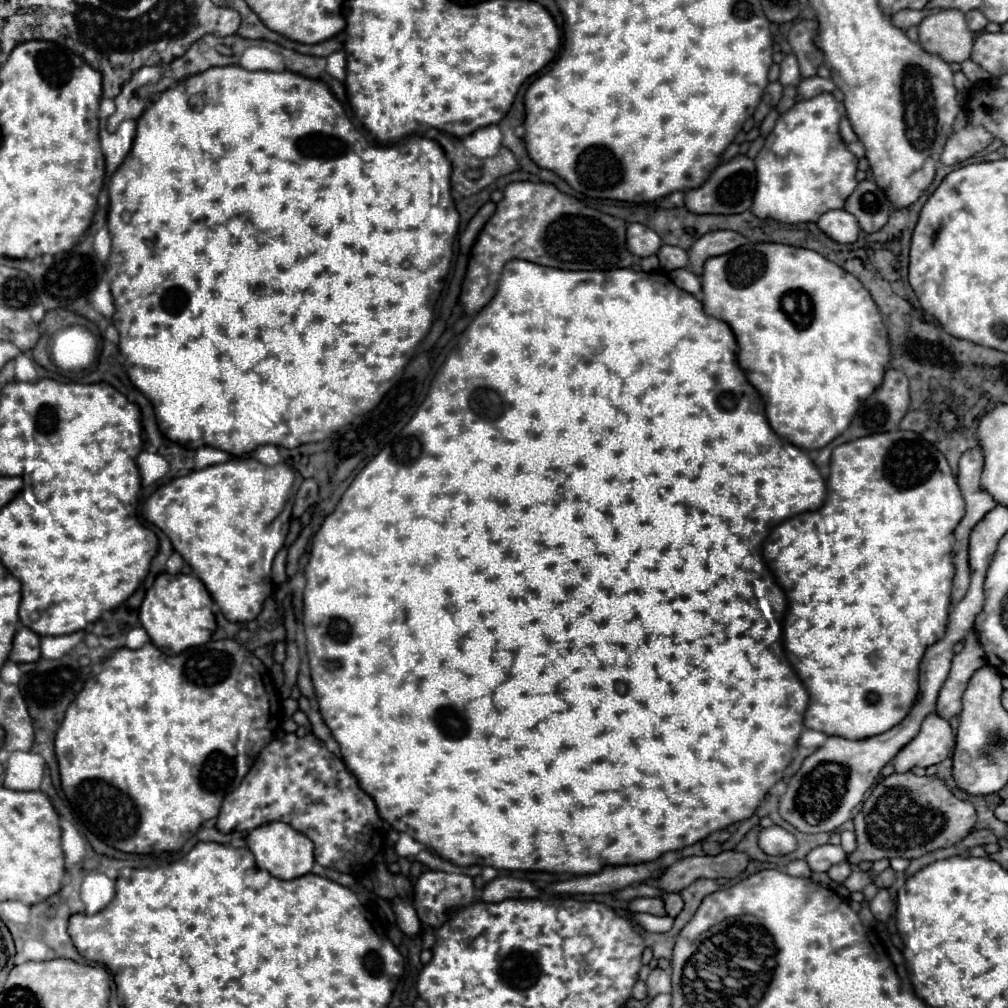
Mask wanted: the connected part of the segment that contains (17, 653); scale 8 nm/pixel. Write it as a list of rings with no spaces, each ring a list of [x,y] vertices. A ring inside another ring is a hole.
[[[22,628],[14,636],[14,646],[10,652],[10,660],[20,662],[36,662],[40,658],[40,636],[30,628]]]

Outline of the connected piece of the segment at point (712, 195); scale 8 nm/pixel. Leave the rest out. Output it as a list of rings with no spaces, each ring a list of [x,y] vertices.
[[[738,154],[732,160],[720,164],[700,188],[686,192],[686,208],[694,214],[740,214],[752,206],[754,190],[756,190],[754,160],[744,154]]]

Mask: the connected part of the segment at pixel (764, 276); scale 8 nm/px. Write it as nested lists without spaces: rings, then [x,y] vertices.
[[[776,242],[744,244],[730,254],[722,254],[722,256],[714,256],[714,258],[706,260],[704,274],[702,274],[702,292],[704,292],[704,310],[708,312],[708,316],[718,318],[732,328],[736,342],[738,342],[738,364],[746,372],[750,384],[754,384],[756,390],[762,394],[762,398],[766,402],[766,416],[768,416],[772,430],[780,438],[792,442],[794,446],[798,446],[802,450],[818,450],[818,448],[824,448],[826,444],[830,444],[836,436],[840,436],[848,428],[848,424],[852,422],[852,416],[856,414],[856,408],[860,408],[860,404],[876,388],[880,388],[880,380],[884,378],[886,366],[890,362],[888,330],[882,322],[882,314],[880,314],[876,302],[872,302],[870,292],[862,286],[862,282],[856,276],[842,270],[838,264],[826,260],[818,252],[788,246],[788,244],[776,244]]]

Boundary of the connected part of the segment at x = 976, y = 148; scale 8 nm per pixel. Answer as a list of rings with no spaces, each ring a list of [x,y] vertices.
[[[966,126],[966,128],[962,128],[960,132],[956,132],[954,136],[948,138],[944,152],[940,156],[940,162],[944,166],[960,164],[960,162],[968,160],[972,154],[984,150],[990,142],[992,142],[992,136],[984,128]]]

